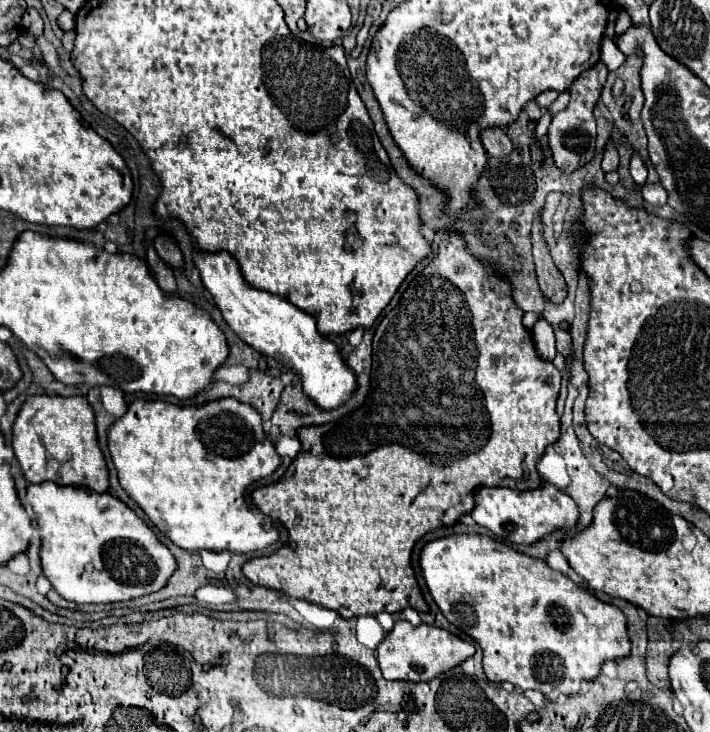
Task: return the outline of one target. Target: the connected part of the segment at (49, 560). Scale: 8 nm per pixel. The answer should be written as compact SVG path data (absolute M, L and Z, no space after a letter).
M56 483L28 485L28 499L38 515L42 531L42 569L52 587L74 603L118 603L160 591L176 571L176 559L158 541L152 529L118 497L82 487L60 487Z

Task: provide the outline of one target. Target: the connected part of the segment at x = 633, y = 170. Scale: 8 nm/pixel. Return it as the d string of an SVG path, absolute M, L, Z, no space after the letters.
M632 159L632 161L630 161L630 175L632 175L632 179L634 179L636 185L644 185L644 183L646 183L644 163L642 163L642 161L638 163L638 159Z

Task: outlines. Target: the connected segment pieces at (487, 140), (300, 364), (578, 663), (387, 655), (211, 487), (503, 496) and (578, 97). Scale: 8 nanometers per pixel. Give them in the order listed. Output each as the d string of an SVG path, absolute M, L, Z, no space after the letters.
M502 127L482 129L480 139L482 139L482 145L484 145L488 155L500 157L500 155L508 155L508 151L512 151L512 143L510 143L510 139Z
M194 249L192 259L196 269L200 271L204 287L212 293L224 321L236 331L236 335L244 343L248 343L262 355L270 355L286 367L294 369L302 377L304 393L318 407L332 411L348 401L348 397L356 391L356 377L346 367L338 347L318 333L316 321L308 313L294 307L288 299L250 287L242 277L238 261L232 259L228 251L208 253L202 249Z
M450 535L450 537L444 537L444 539L438 539L438 541L428 543L422 549L420 565L422 565L422 573L424 573L426 585L430 589L430 595L434 597L434 601L440 607L440 611L444 613L444 617L452 625L456 625L464 633L468 633L482 647L482 651L484 651L484 673L486 673L486 677L492 683L504 683L504 681L508 681L508 683L516 685L522 691L536 689L536 691L542 691L548 699L556 701L560 695L578 695L582 681L594 681L598 677L600 665L604 661L616 661L616 659L622 659L622 657L628 657L630 655L632 643L630 643L628 629L626 629L626 615L618 607L614 607L610 603L604 603L598 597L594 597L588 589L578 587L572 579L568 579L566 575L562 575L562 573L554 571L552 567L548 567L546 561L542 561L542 559L534 559L534 557L528 557L524 553L518 553L512 547L508 547L508 545L500 543L500 541L494 541L490 537L480 537L480 535Z
M396 621L394 629L378 645L376 655L378 655L378 663L380 663L384 679L422 683L422 681L430 681L454 669L456 665L472 657L474 651L476 651L474 643L468 643L446 629L424 625L424 623L414 627L408 621Z
M218 399L216 403L206 403L206 405L200 405L200 407L194 407L194 405L174 405L174 403L164 403L164 401L134 401L126 415L120 417L112 427L110 427L110 433L108 433L110 441L108 441L108 447L110 447L110 453L112 453L112 461L118 469L118 479L120 479L120 485L124 487L124 491L144 509L144 513L150 517L150 521L172 541L176 543L178 547L186 549L186 551L232 551L232 553L250 553L250 551L260 551L260 549L266 549L270 547L272 543L278 541L278 527L274 523L274 519L270 517L262 517L262 513L254 511L248 507L246 503L246 489L254 483L254 481L260 481L268 475L272 475L280 463L282 463L282 457L276 453L274 449L274 443L268 439L268 435L264 433L262 429L262 419L260 419L260 413L252 407L252 405L246 405L246 403L240 403L236 399Z
M544 483L540 489L482 489L476 497L476 507L470 513L472 519L496 533L498 537L506 537L508 543L514 545L534 545L542 539L546 539L556 529L574 529L578 523L578 505L568 493L562 493L550 483Z
M598 61L592 69L584 71L584 75L580 75L570 91L570 103L564 111L560 111L558 115L554 115L550 127L548 127L548 145L552 149L554 155L554 163L560 171L564 173L572 173L578 167L586 165L592 157L594 157L594 145L596 145L596 121L592 115L592 109L600 97L600 91L604 87L608 69L602 61Z

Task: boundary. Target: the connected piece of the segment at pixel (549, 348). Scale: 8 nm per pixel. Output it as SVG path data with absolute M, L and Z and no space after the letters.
M536 321L534 329L532 329L532 335L534 335L534 347L538 351L538 355L542 359L548 359L552 361L554 355L556 355L556 341L554 341L554 331L552 331L552 325L548 321Z

